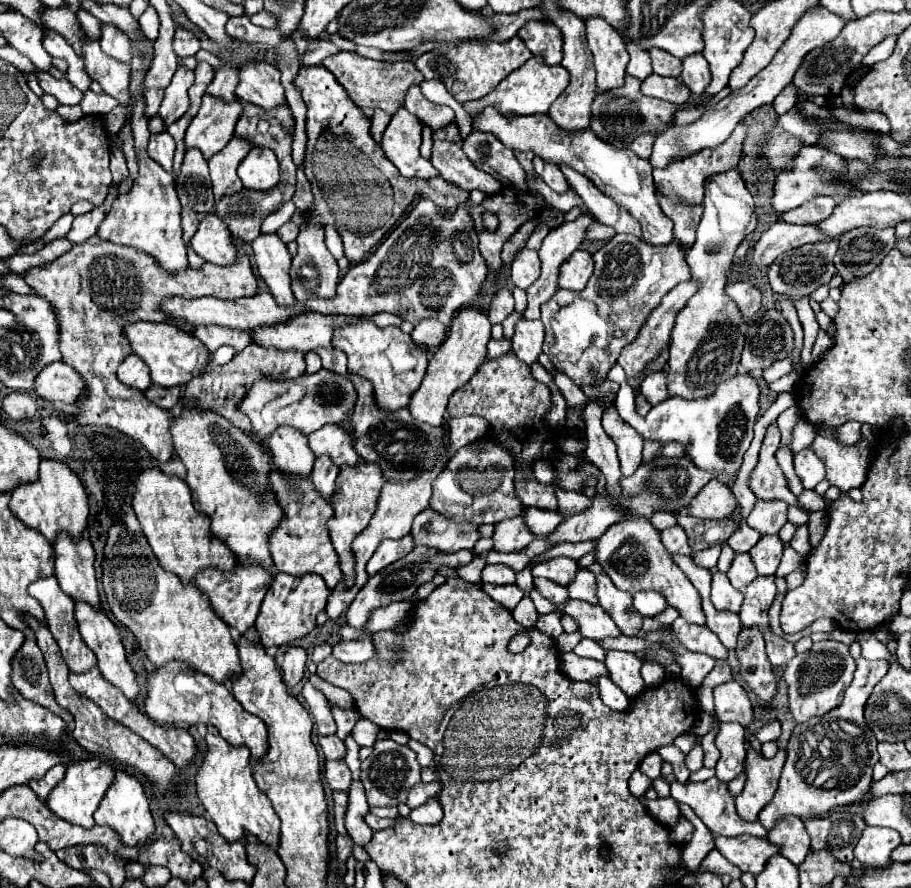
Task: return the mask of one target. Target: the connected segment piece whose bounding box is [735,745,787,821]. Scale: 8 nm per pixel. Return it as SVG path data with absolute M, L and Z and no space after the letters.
M751 745L747 747L747 761L745 761L747 781L745 789L735 799L737 813L745 821L755 821L759 811L773 799L781 769L785 765L785 757L787 757L785 749L779 749L773 759L767 759Z

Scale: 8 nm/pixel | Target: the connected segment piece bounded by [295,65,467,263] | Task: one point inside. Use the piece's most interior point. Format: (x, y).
(356, 189)

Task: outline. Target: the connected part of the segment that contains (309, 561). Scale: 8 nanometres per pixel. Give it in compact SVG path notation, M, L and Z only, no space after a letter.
M273 467L271 471L271 483L273 491L277 495L279 505L285 511L285 519L281 525L273 531L269 539L269 551L275 563L277 571L283 571L293 577L301 577L307 573L317 573L325 579L329 589L335 589L335 585L343 579L343 573L339 569L337 553L331 545L327 521L333 517L333 507L329 501L325 501L313 483L309 479L299 479L299 477L281 477L277 469Z

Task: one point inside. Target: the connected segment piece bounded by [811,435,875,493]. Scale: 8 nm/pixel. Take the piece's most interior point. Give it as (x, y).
(847, 465)

